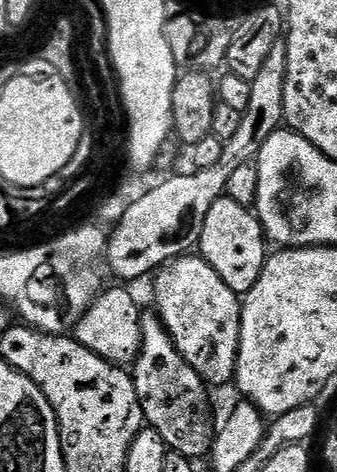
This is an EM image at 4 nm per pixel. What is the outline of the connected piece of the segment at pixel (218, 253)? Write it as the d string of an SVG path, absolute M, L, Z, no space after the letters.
M226 195L213 202L209 214L205 214L205 226L197 248L209 266L221 274L221 282L225 282L229 290L240 294L257 286L257 278L261 278L261 270L269 255L269 241L258 215L248 205L233 202L233 198Z

